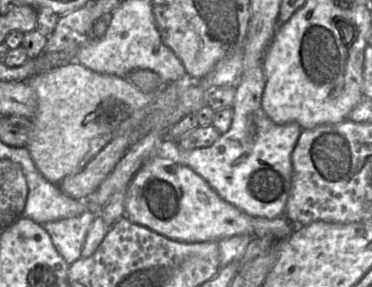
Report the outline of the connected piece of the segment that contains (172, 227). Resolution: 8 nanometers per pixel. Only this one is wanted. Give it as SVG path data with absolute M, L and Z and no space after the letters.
M161 157L146 161L125 190L125 215L138 225L179 242L219 241L235 235L288 238L294 226L284 217L255 217L223 200L190 167Z

